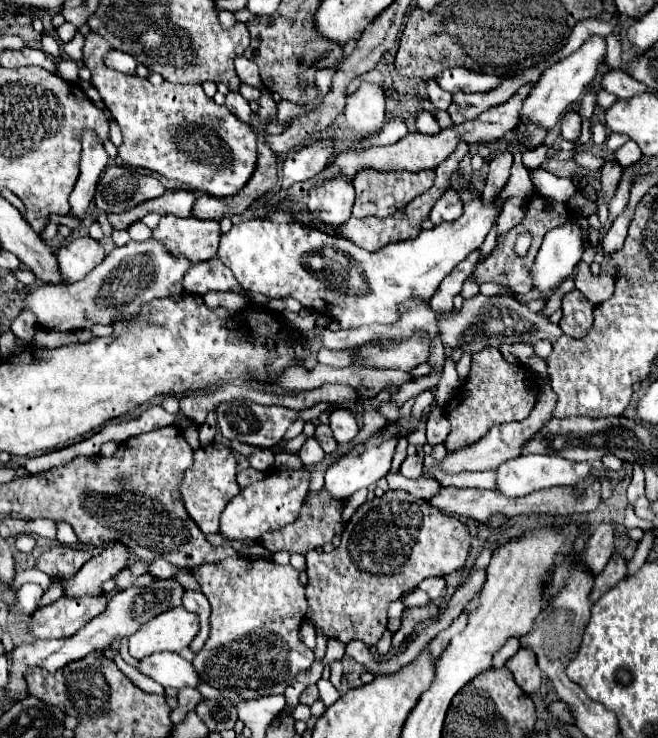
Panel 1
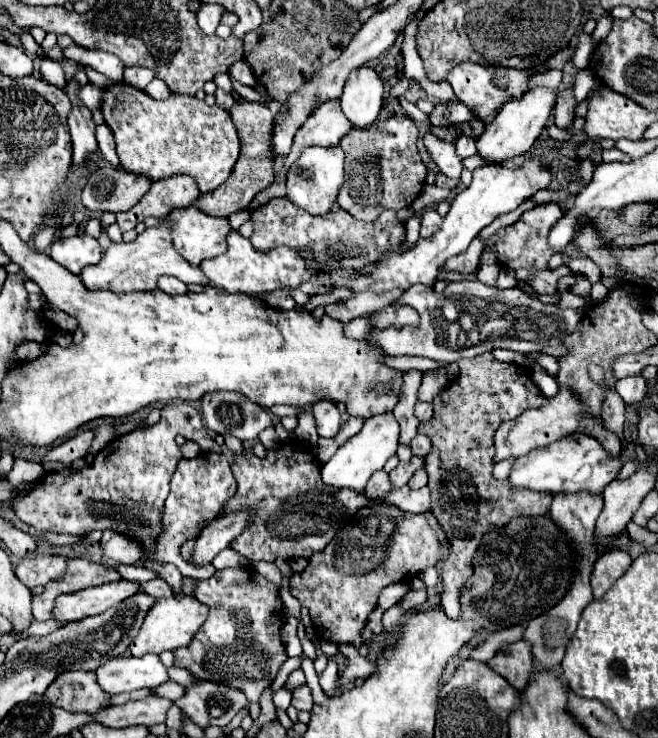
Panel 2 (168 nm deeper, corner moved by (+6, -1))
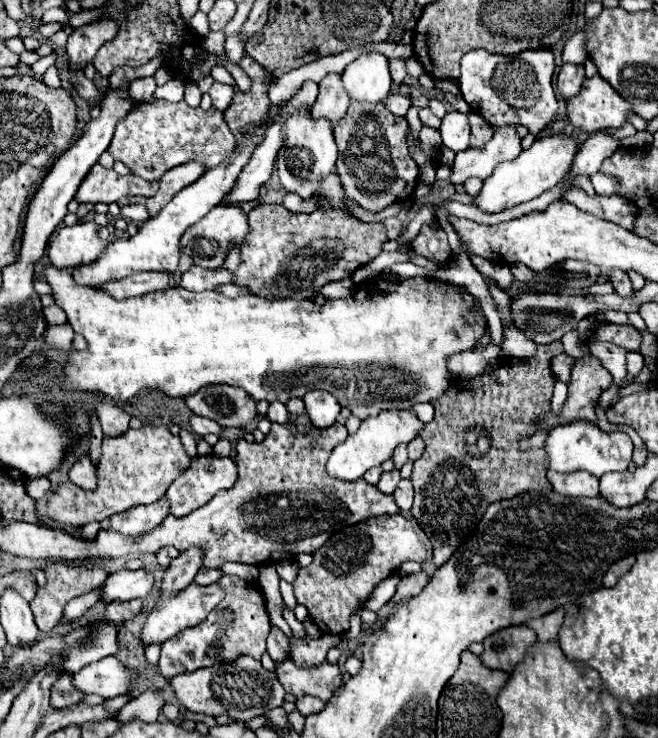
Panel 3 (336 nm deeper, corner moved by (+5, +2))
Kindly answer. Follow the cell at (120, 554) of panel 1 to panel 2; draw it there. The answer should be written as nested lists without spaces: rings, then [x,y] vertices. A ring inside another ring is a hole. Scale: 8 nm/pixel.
[[[105,530],[99,544],[103,550],[101,566],[105,568],[115,568],[117,564],[135,564],[141,558],[141,548],[117,532]]]

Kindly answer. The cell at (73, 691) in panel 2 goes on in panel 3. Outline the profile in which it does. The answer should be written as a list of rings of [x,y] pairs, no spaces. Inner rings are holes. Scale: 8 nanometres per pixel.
[[[64,673],[56,685],[52,687],[52,695],[50,695],[50,701],[52,701],[52,707],[56,709],[64,709],[64,707],[72,707],[74,703],[78,703],[84,695],[72,685],[72,679],[68,673]]]

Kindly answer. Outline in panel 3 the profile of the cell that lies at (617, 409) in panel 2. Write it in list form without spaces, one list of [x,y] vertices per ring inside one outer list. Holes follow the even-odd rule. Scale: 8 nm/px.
[[[576,331],[566,333],[566,335],[562,337],[562,343],[564,343],[564,353],[566,353],[566,355],[570,355],[570,357],[574,357],[574,359],[584,357],[584,353],[580,351],[580,339],[578,339]]]

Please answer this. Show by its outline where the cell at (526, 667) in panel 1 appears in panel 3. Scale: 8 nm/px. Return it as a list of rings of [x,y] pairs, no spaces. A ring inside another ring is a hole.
[[[526,625],[500,629],[482,641],[484,653],[480,655],[480,661],[486,667],[510,673],[524,659],[526,647],[530,647],[534,641],[536,633]]]

